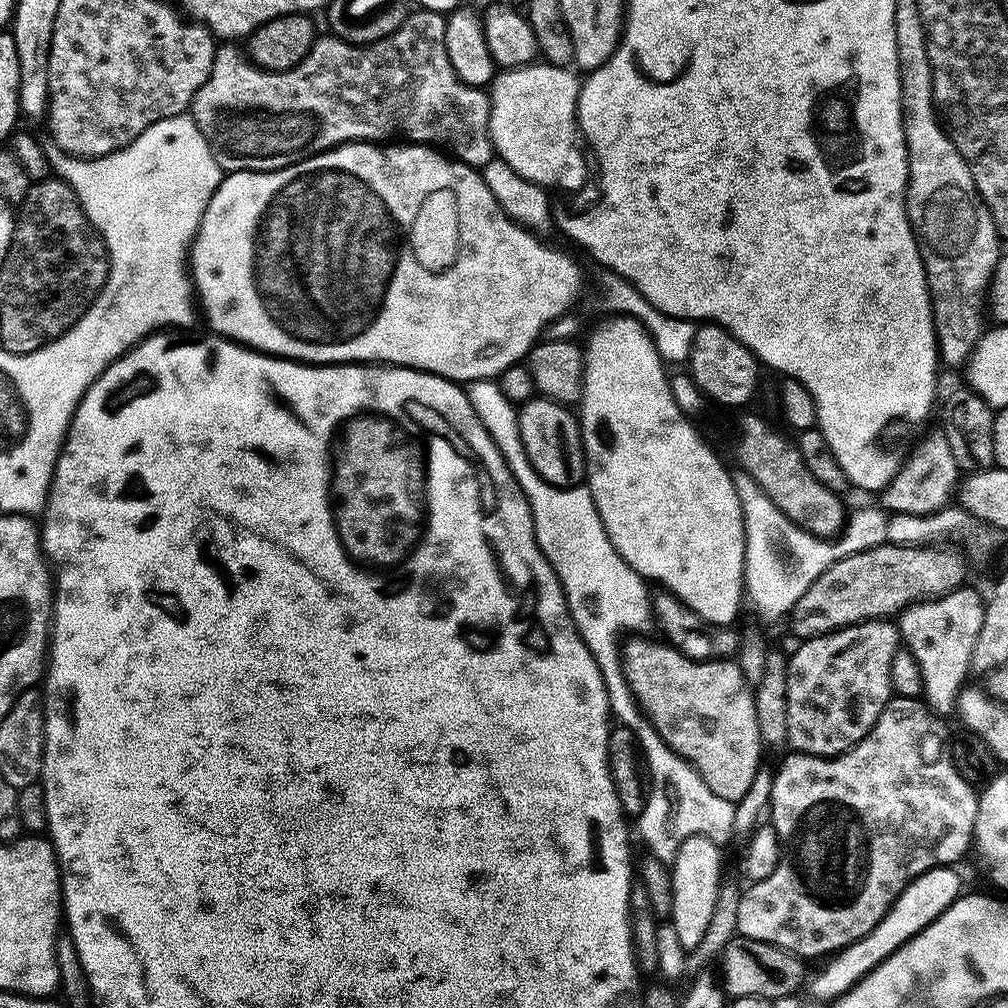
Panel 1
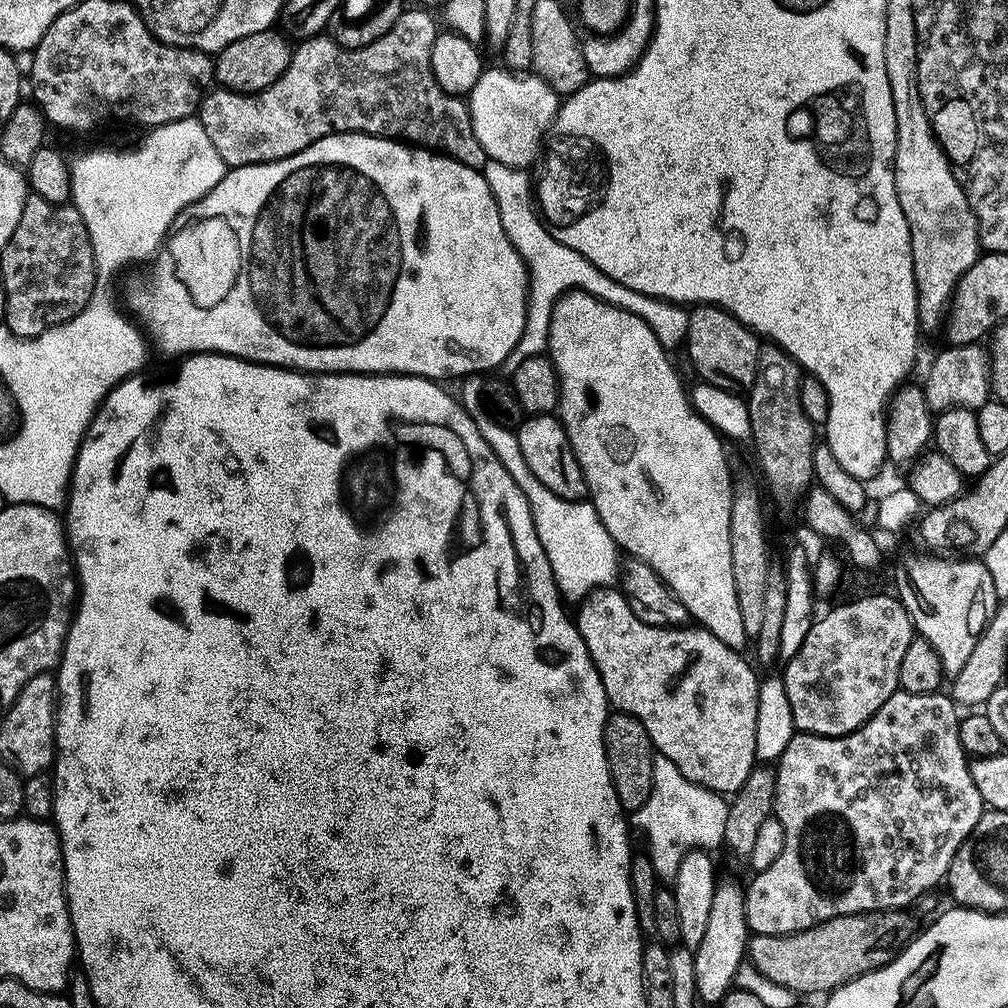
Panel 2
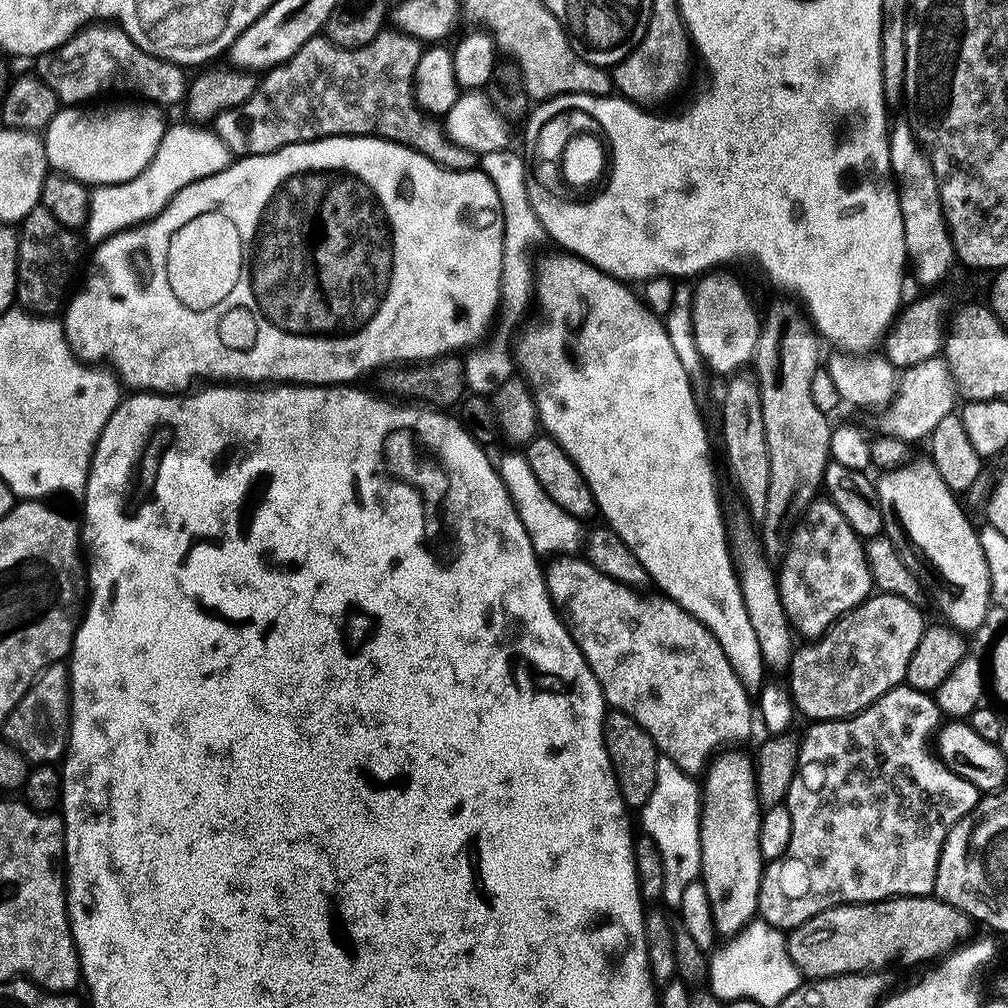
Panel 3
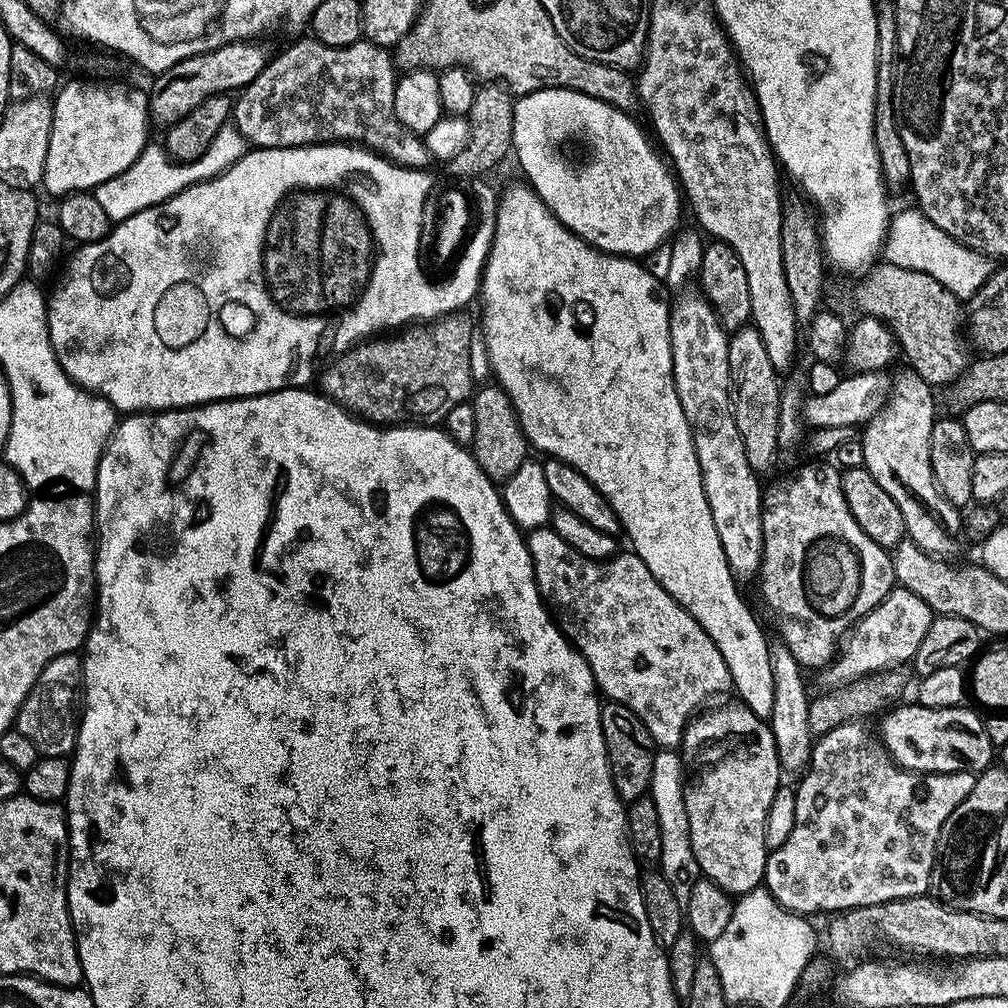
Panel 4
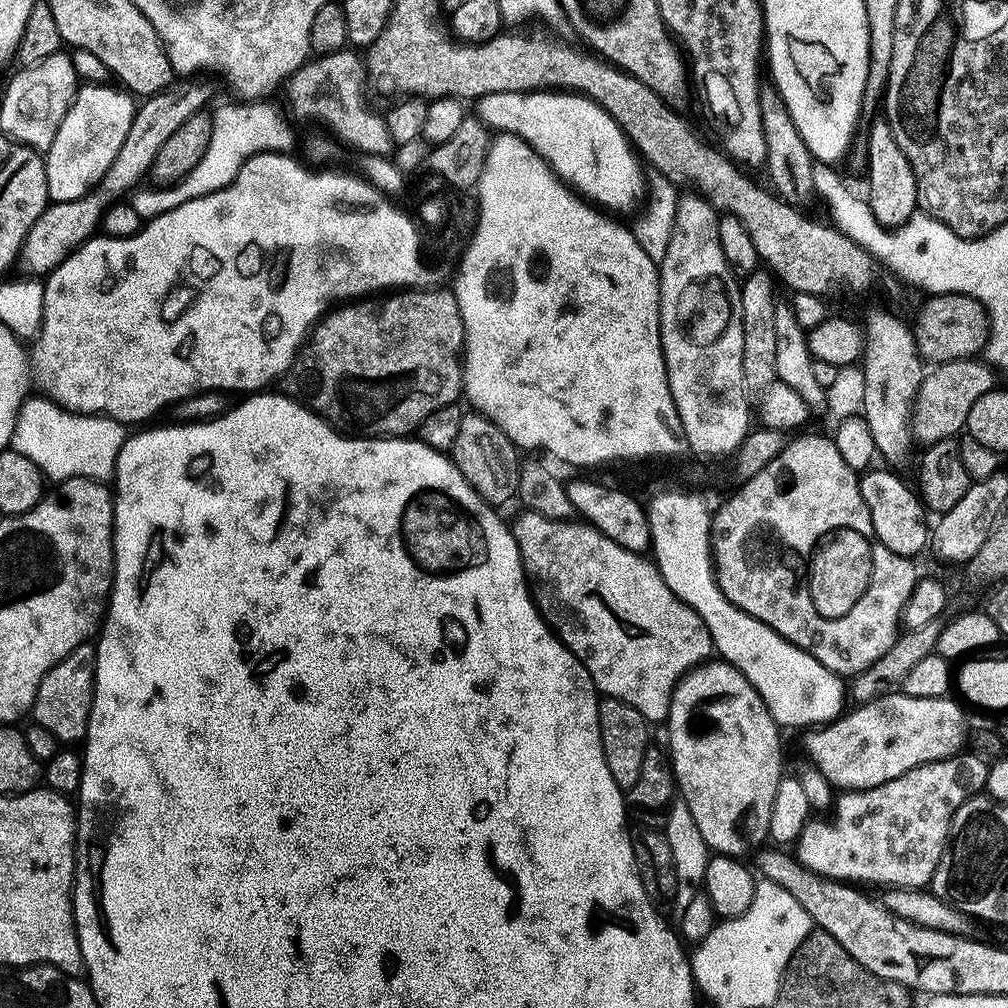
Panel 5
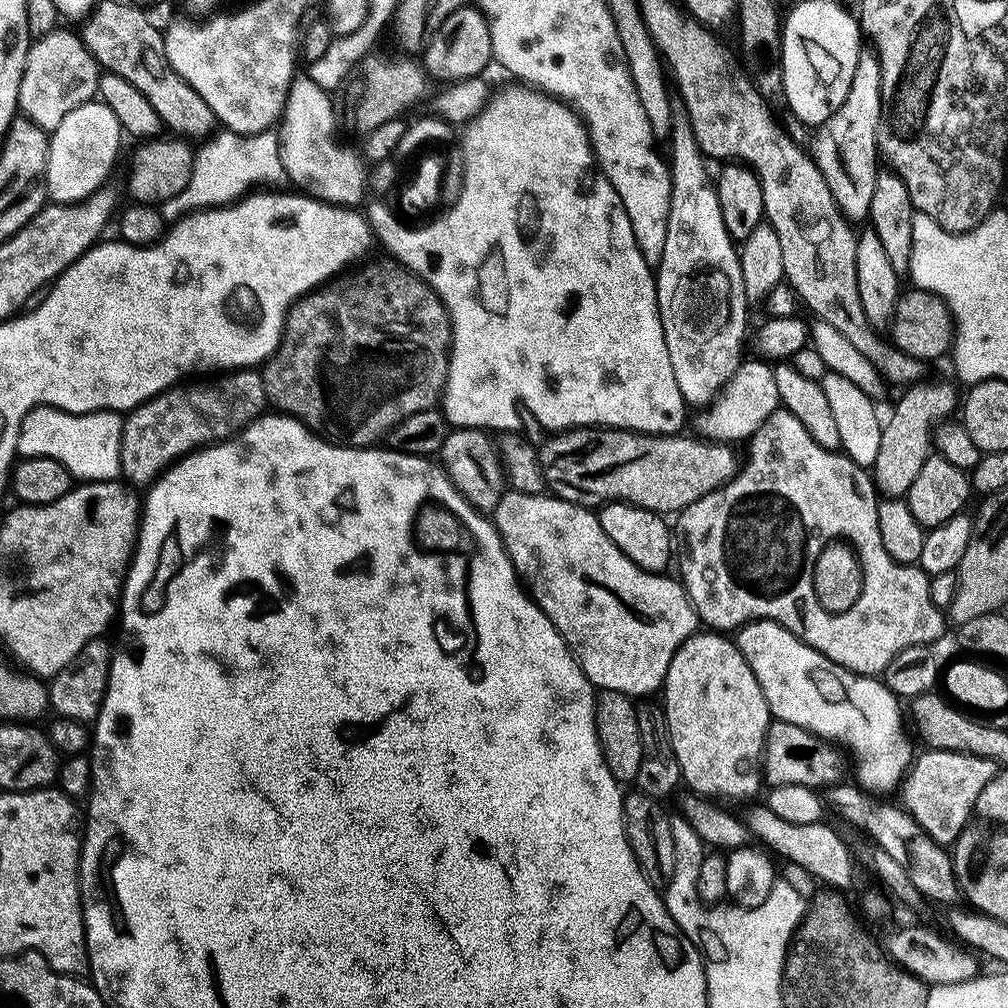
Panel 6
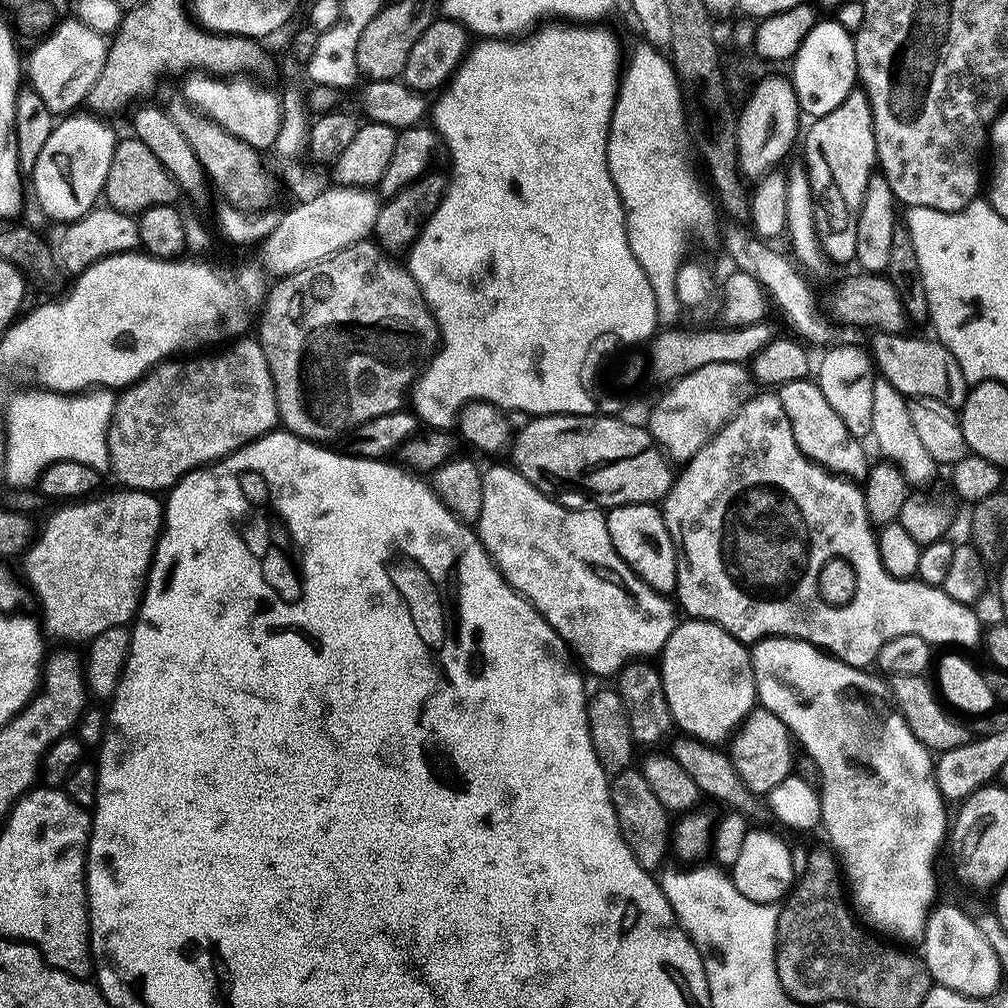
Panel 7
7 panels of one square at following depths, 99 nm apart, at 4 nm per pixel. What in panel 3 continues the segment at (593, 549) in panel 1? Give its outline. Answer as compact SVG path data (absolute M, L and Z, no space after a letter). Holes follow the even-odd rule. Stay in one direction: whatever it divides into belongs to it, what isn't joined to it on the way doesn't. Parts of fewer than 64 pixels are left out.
M512 450L509 456L498 460L498 467L502 482L506 486L506 490L510 490L510 498L518 510L518 518L522 518L522 526L526 526L526 534L530 534L530 542L534 546L536 555L541 558L576 556L579 548L581 551L586 544L585 525L581 521L575 520L570 514L566 514L566 510L562 510L562 506L557 506L553 502L550 494L546 494L546 490L542 490L534 470L530 470L527 455L520 453L519 456L516 452L519 451Z

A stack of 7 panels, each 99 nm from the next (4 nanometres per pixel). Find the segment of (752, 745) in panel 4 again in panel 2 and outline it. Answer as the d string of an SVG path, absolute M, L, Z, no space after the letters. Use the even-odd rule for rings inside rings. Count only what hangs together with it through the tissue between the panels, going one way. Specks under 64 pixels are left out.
M724 883L717 887L714 894L714 904L710 906L710 922L706 926L706 938L702 938L702 946L695 949L696 985L705 1005L708 1003L719 1006L728 993L733 991L740 969L745 967L750 939L748 919L745 917L745 895L743 887Z

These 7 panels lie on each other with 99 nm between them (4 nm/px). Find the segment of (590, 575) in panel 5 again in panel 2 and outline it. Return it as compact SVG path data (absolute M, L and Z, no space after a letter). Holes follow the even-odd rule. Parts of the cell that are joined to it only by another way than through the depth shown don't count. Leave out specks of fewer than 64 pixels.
M620 590L594 592L579 605L578 611L580 613L575 613L574 623L590 650L590 658L596 663L596 669L602 678L602 686L608 695L609 705L616 712L625 712L627 716L638 718L638 722L642 722L642 726L646 726L646 734L650 734L652 746L657 753L666 757L670 762L674 762L674 766L678 766L678 770L682 770L684 777L692 784L702 786L706 790L710 790L716 793L716 795L725 798L742 791L743 787L746 786L747 779L750 778L752 772L758 767L755 754L755 739L757 737L759 692L762 683L761 677L756 677L755 670L740 657L743 655L735 648L727 648L721 640L714 638L712 632L699 626L686 628L655 628L654 626L646 626L646 622L642 622L636 617L627 596Z

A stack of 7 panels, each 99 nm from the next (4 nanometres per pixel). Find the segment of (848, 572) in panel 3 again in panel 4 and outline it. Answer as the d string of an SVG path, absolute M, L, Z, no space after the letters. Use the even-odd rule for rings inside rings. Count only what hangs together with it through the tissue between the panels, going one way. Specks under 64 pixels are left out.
M820 462L817 468L804 468L797 474L796 480L788 485L767 489L764 498L764 561L760 566L758 581L760 592L764 595L764 604L772 611L776 619L779 639L794 654L794 658L805 670L827 669L836 659L838 645L844 639L850 624L844 618L829 618L820 615L808 600L804 591L804 560L801 559L809 548L829 538L842 540L855 548L863 557L864 587L858 604L861 609L877 608L881 602L881 593L876 593L876 572L872 567L885 567L881 548L869 538L854 522L850 506L846 506L846 494L842 494L842 472L839 467L831 468L828 462Z

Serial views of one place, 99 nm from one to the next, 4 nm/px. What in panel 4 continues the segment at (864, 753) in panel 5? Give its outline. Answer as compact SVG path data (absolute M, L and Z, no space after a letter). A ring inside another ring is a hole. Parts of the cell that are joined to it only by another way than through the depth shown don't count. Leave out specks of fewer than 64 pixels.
M912 702L909 708L894 711L883 717L884 725L878 732L884 735L883 747L897 769L926 776L945 776L959 772L983 774L993 767L994 749L990 734L986 734L985 717L971 712L968 706L934 710Z

